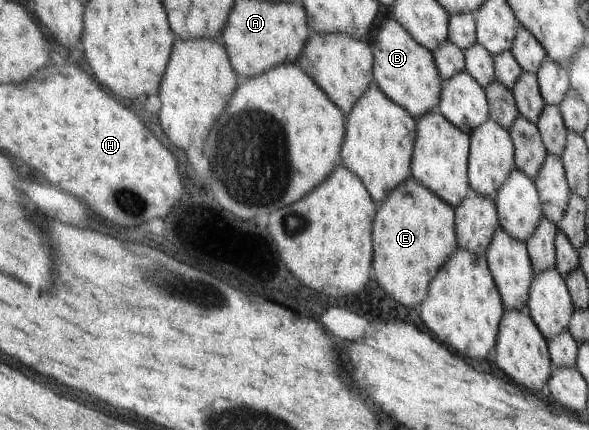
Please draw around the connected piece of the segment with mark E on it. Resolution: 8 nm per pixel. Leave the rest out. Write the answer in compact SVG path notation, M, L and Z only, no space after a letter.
M415 178L401 184L376 214L374 272L380 287L400 304L420 306L440 269L458 250L455 207Z

